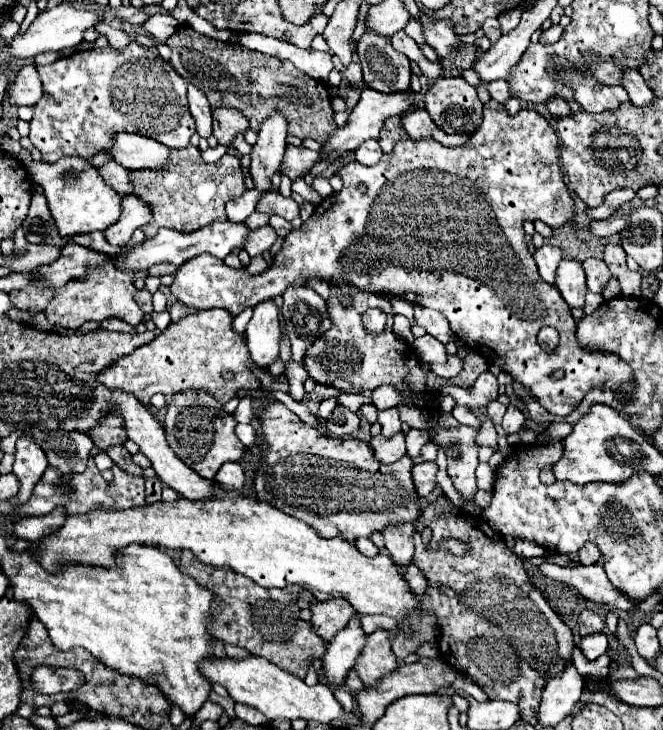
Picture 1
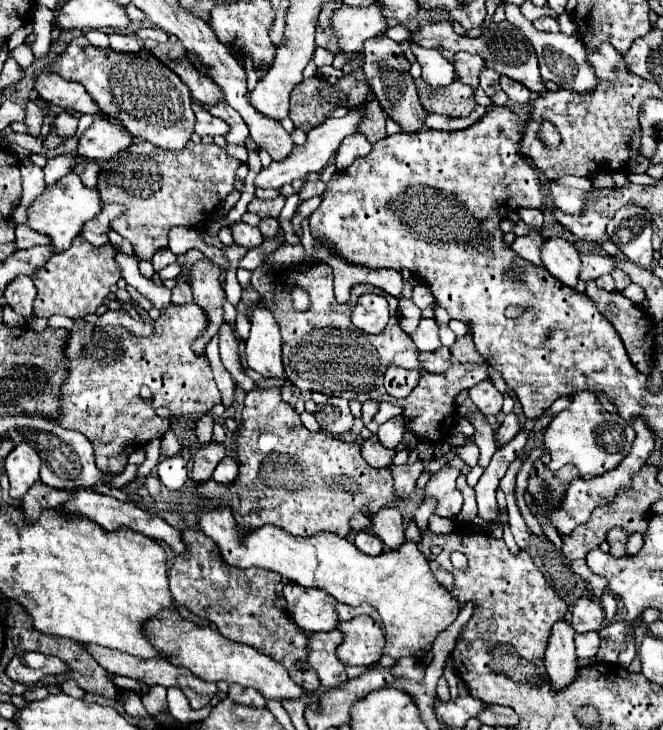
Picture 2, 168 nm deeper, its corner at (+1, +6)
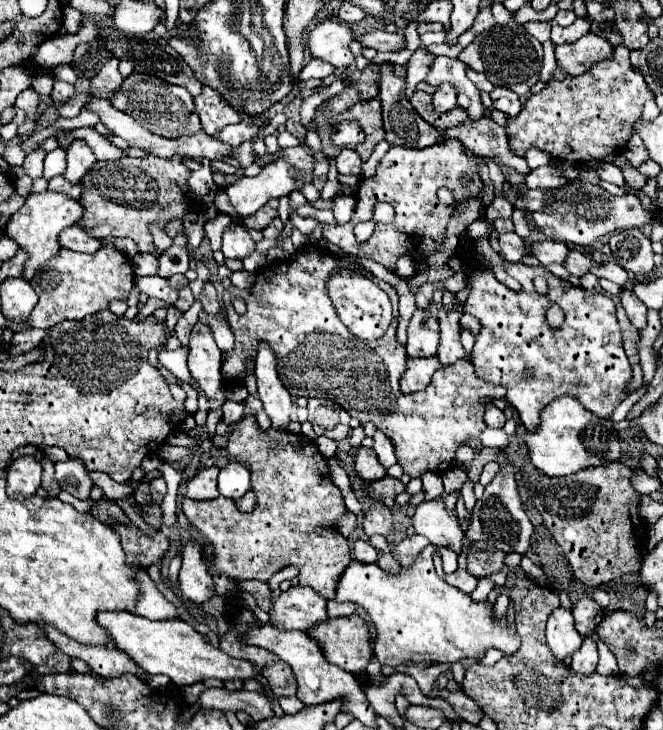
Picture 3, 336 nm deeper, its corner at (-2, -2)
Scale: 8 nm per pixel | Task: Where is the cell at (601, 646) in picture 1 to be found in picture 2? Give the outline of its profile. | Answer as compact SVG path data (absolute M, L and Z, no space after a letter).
M585 632L585 634L575 634L575 646L577 646L577 656L579 658L593 658L599 650L599 634L597 632Z

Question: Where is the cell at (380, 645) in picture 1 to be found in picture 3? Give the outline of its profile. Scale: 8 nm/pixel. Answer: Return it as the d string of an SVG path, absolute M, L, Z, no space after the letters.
M358 614L320 622L306 634L322 646L328 662L344 668L346 672L356 674L364 670L372 658L372 648L368 644L370 632Z

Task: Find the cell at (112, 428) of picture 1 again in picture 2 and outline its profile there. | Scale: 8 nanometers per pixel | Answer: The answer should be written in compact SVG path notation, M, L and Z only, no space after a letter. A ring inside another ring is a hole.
M193 302L181 306L169 304L169 308L165 308L157 318L155 334L149 338L135 338L125 330L97 328L93 324L77 320L71 330L71 338L67 340L69 376L61 388L63 418L59 418L57 424L69 430L77 430L89 438L95 450L95 462L99 470L119 474L125 468L127 456L131 452L135 452L139 446L147 444L153 438L161 438L167 432L169 422L167 418L157 416L159 406L167 406L171 410L171 416L195 416L205 414L215 404L221 404L221 392L215 386L207 356L191 352L191 344L195 342L195 338L199 338L199 334L203 334L207 322L207 314ZM141 386L147 386L153 392L153 400L141 398Z

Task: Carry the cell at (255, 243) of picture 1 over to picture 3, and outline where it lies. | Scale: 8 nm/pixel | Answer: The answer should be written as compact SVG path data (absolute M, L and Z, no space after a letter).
M230 224L224 230L224 234L222 234L222 252L224 252L226 258L244 260L254 250L256 250L256 244L250 238L250 234L246 232L246 228L242 228L240 224Z

